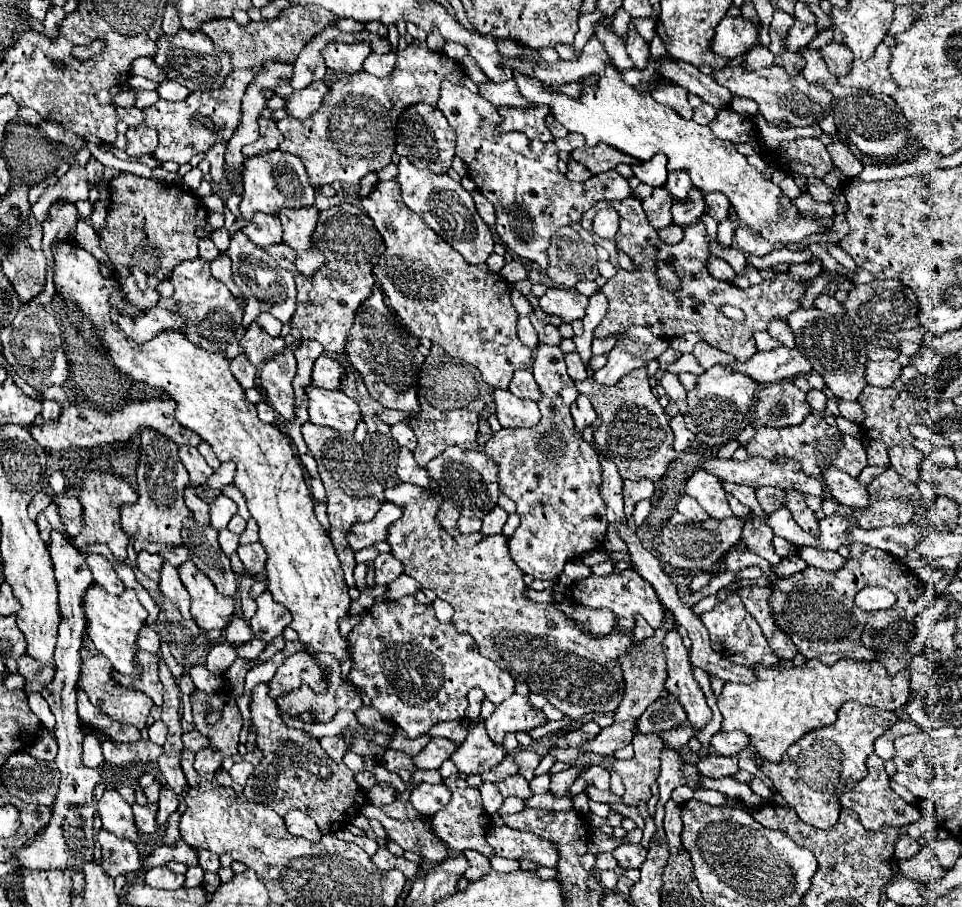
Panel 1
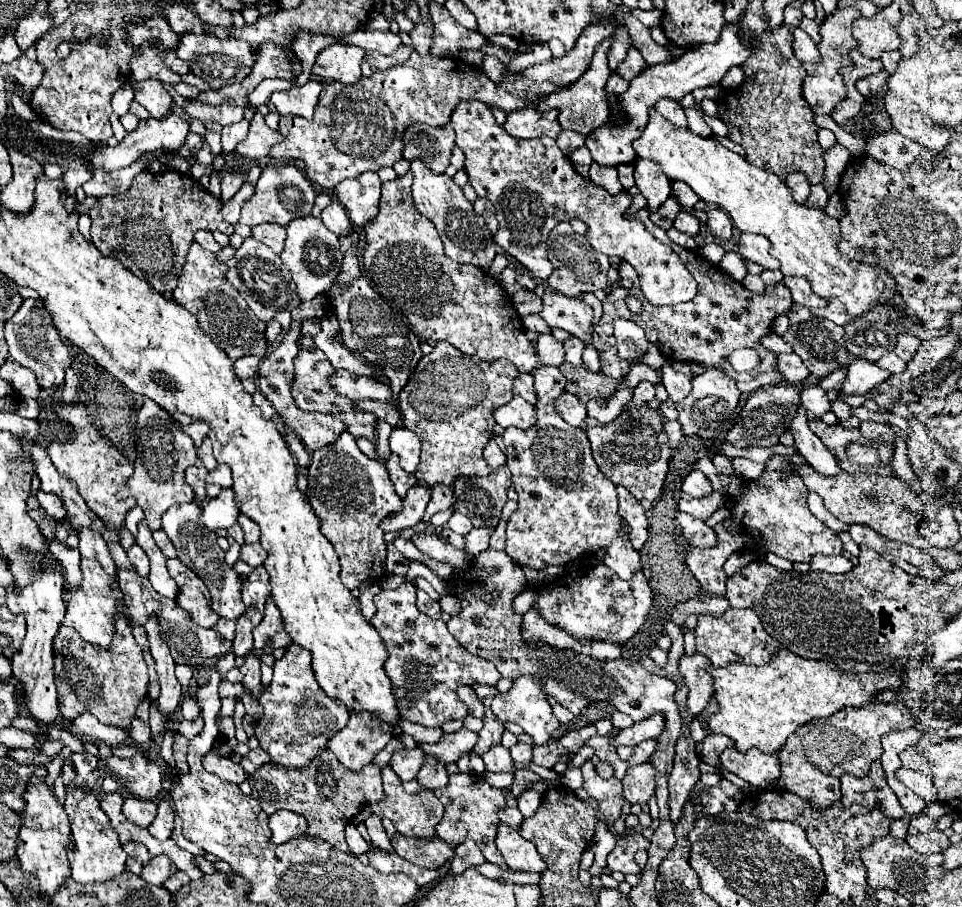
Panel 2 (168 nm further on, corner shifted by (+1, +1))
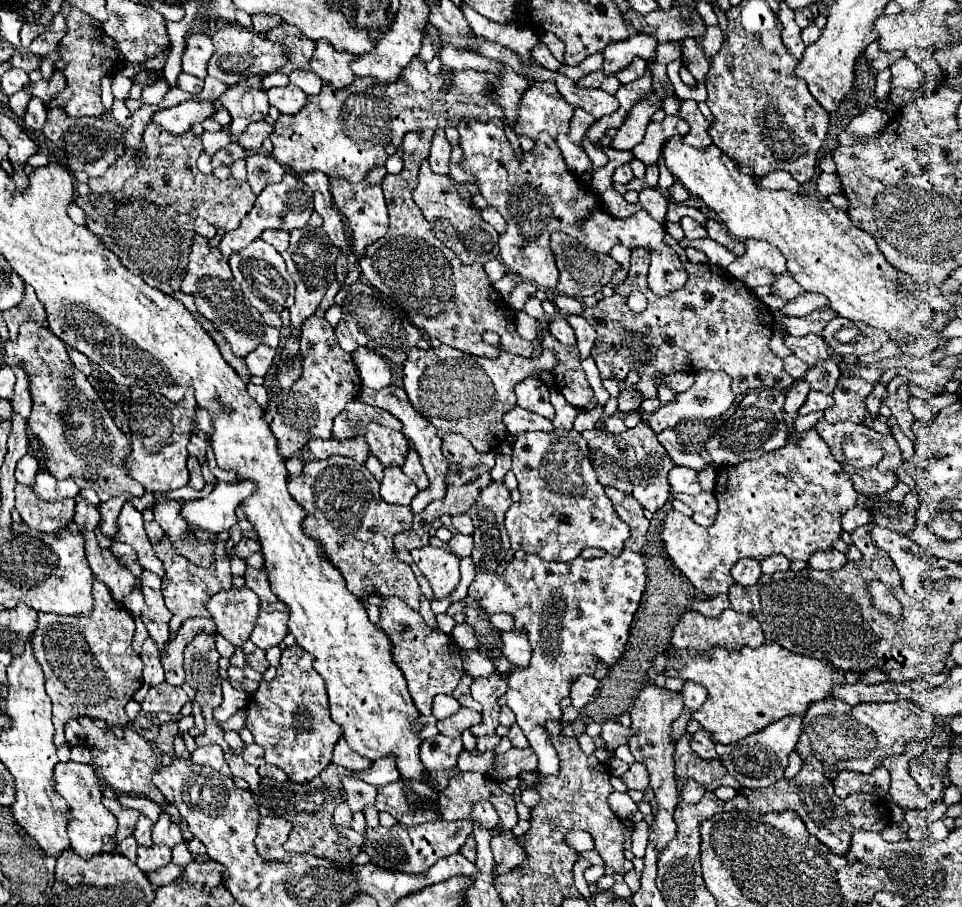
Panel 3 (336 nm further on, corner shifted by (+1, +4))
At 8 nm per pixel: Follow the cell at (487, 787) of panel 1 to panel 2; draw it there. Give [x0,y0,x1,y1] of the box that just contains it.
[499,808,523,826]

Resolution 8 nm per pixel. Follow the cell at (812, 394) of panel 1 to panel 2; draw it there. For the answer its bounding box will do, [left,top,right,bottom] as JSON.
[801,386,831,416]

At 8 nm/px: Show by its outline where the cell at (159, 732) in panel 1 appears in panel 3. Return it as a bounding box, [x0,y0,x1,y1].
[141,683,189,715]

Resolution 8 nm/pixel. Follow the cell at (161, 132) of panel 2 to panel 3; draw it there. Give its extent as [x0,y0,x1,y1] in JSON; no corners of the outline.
[153,99,215,133]

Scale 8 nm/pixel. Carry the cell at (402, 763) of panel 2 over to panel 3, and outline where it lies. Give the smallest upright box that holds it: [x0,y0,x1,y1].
[361,757,399,787]

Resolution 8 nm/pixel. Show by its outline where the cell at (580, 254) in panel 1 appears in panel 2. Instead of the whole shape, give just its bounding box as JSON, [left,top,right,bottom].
[547,222,611,296]

